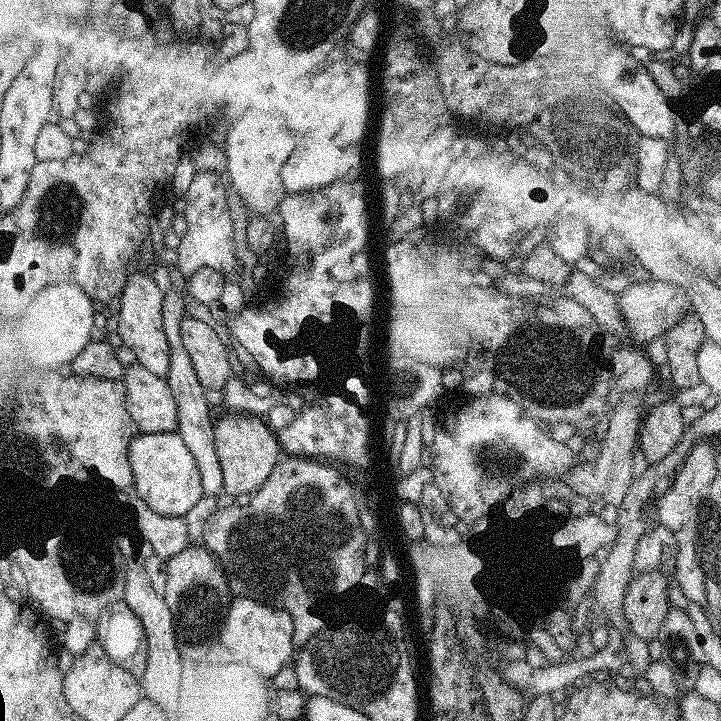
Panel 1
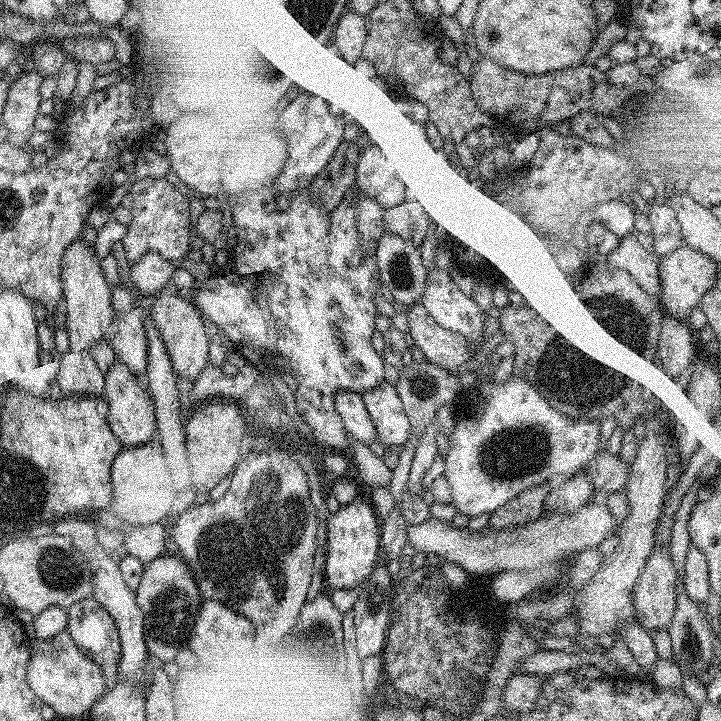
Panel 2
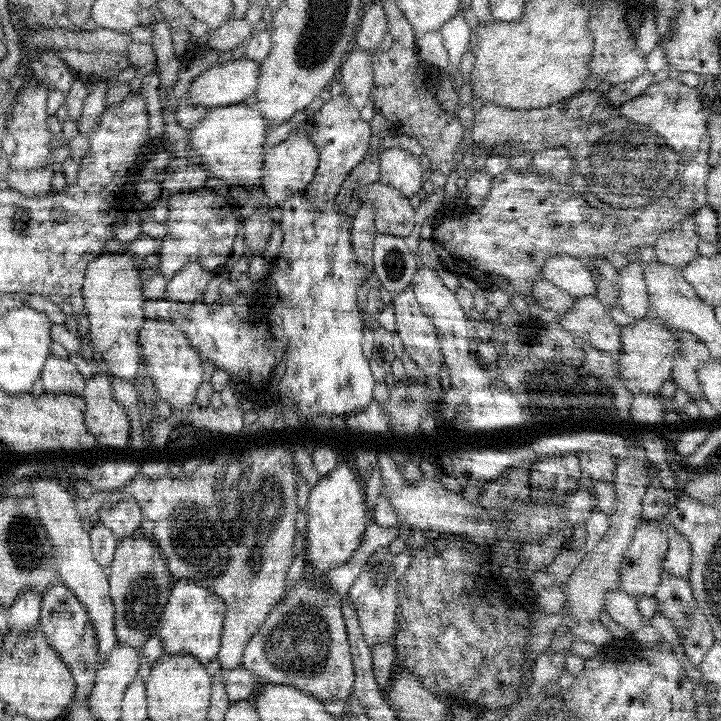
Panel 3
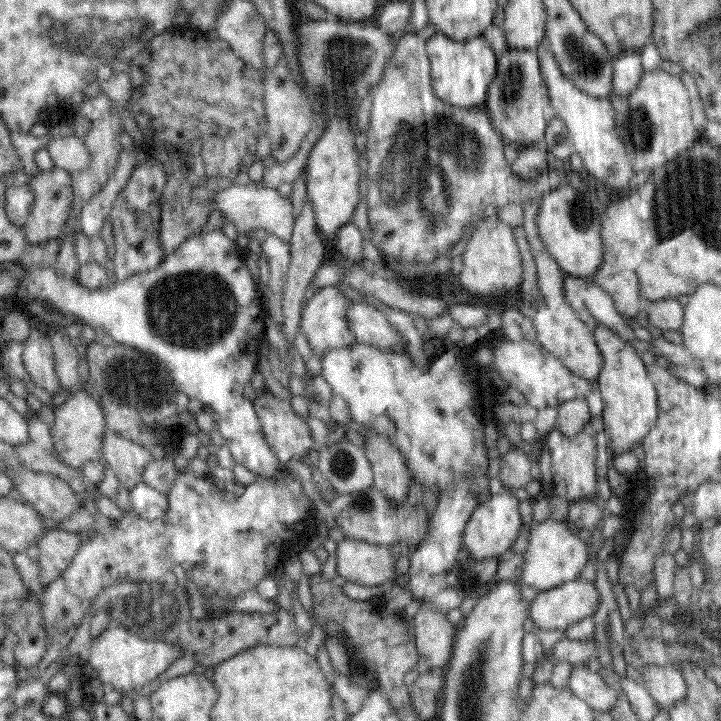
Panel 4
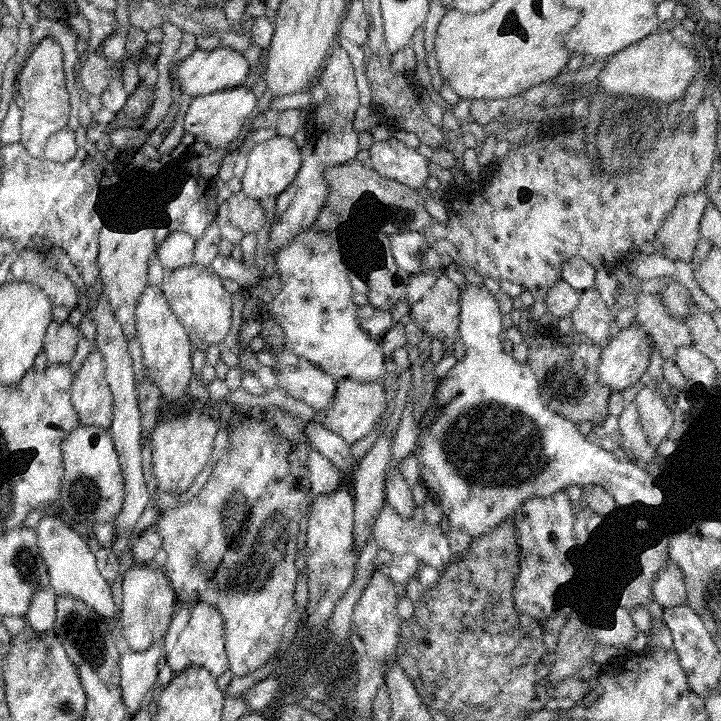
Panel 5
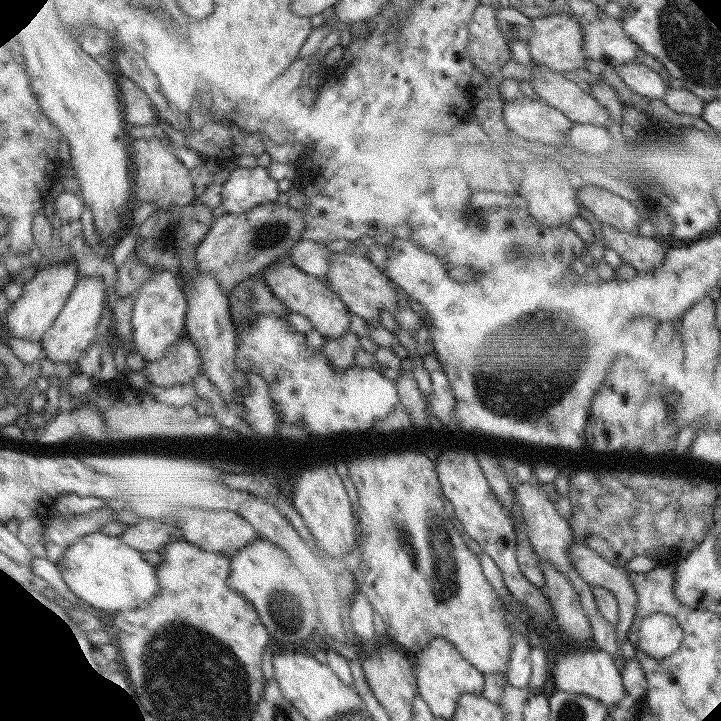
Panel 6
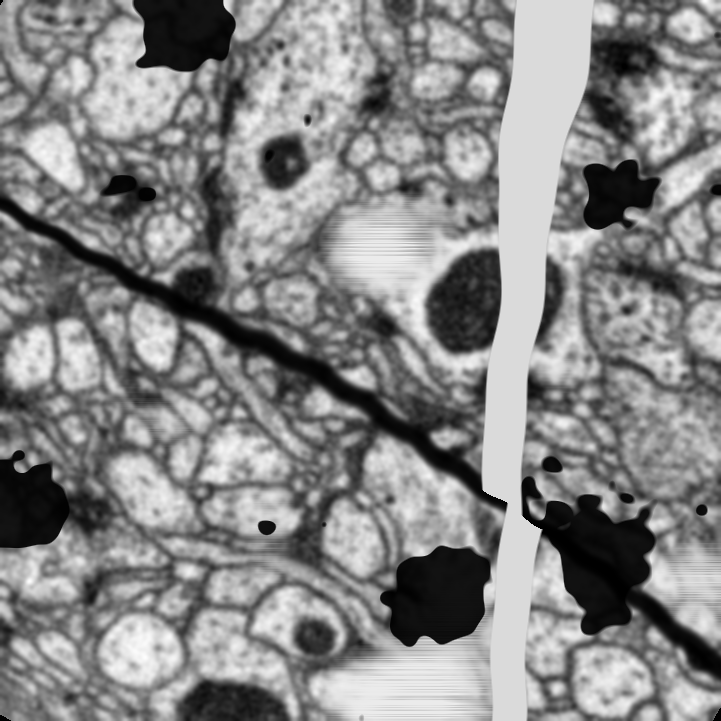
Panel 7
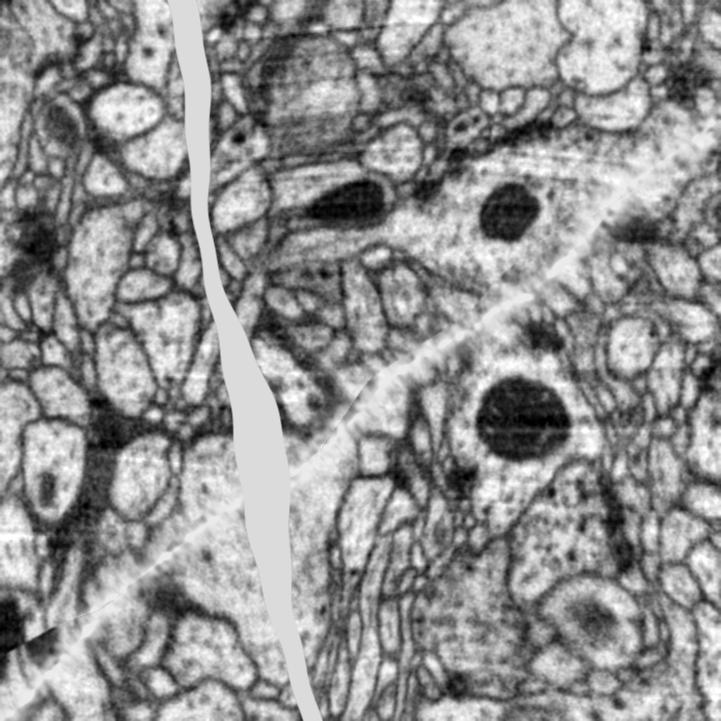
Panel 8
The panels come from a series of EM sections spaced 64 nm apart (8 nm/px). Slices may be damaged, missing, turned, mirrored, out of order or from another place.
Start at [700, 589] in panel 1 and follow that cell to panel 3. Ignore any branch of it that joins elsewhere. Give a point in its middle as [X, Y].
[678, 562]

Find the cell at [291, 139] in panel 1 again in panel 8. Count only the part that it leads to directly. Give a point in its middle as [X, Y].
[159, 155]

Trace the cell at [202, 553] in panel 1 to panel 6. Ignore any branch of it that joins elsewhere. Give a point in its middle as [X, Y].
[392, 679]

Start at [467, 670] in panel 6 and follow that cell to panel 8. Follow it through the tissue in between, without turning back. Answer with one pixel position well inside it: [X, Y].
[209, 650]

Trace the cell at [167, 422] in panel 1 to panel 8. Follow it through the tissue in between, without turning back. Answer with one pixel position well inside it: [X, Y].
[63, 398]

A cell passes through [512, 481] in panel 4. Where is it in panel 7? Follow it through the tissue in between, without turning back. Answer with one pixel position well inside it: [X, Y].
[193, 363]

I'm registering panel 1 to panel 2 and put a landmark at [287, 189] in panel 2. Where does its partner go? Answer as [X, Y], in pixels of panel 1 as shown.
[351, 192]

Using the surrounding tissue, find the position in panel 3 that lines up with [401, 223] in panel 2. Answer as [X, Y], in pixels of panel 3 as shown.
[395, 222]

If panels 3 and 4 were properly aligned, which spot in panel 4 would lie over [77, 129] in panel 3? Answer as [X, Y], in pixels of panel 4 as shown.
[679, 567]

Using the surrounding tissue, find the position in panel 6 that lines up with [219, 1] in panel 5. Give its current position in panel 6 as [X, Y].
[17, 222]

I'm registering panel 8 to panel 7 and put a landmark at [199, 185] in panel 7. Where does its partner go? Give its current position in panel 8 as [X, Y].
[460, 149]

